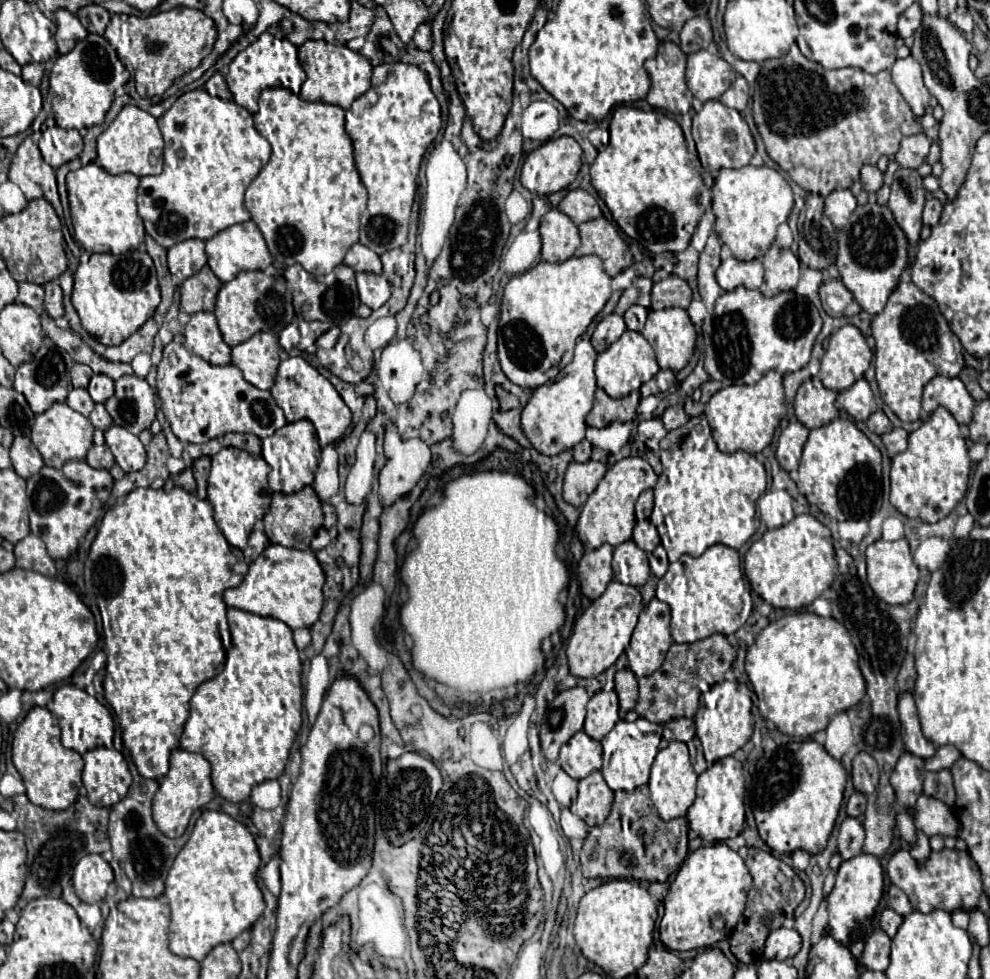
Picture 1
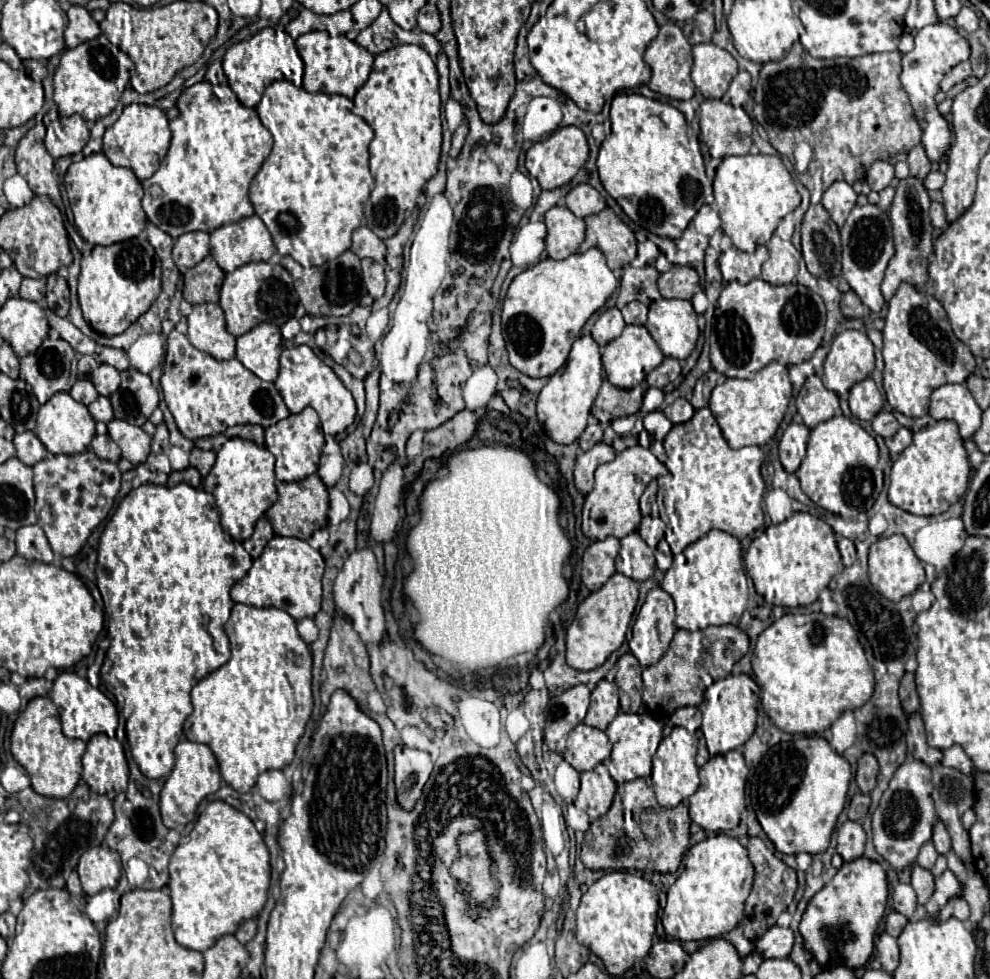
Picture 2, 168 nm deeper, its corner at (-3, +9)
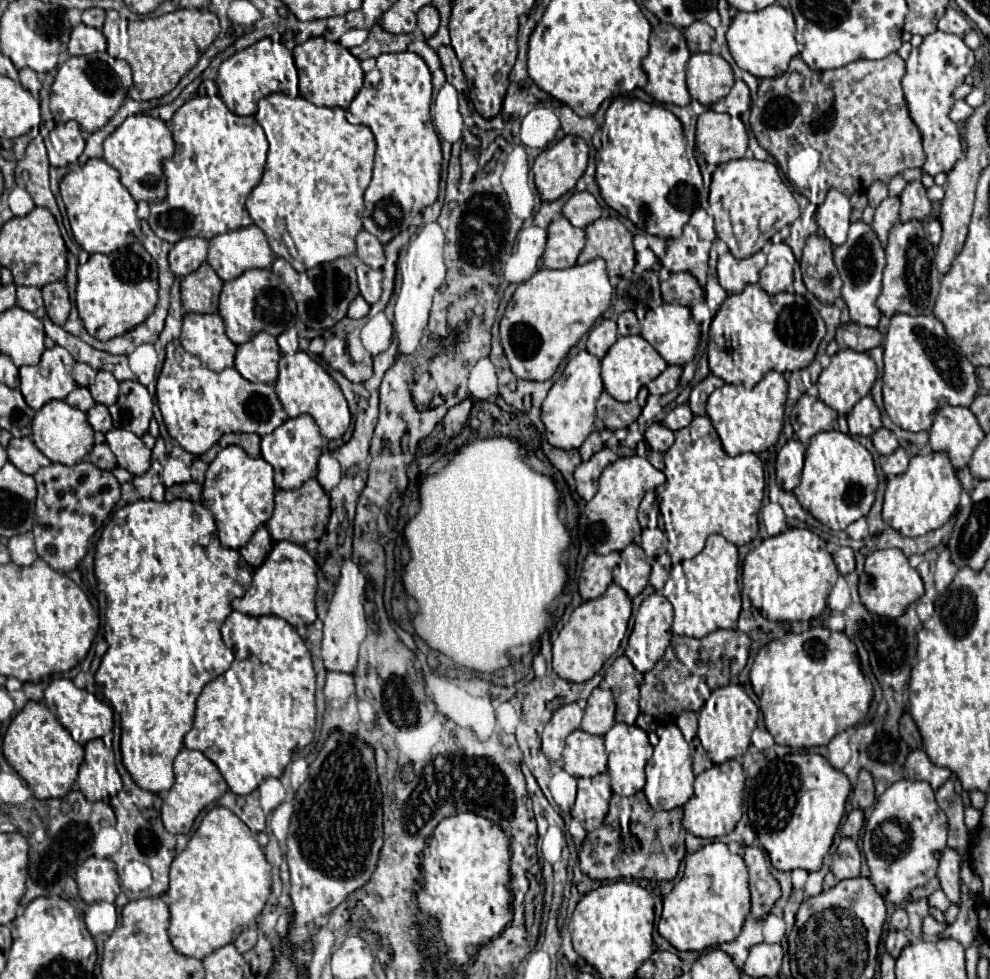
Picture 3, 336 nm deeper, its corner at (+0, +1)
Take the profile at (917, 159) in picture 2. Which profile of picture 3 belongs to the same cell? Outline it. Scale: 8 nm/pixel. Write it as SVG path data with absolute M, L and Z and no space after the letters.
M913 180L901 192L901 220L923 220L931 212L931 202L921 180Z

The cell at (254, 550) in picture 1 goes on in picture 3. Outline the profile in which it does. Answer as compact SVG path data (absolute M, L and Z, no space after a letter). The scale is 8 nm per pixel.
M261 526L261 528L253 534L253 538L251 538L239 552L241 552L241 556L245 558L247 564L251 564L253 568L257 568L257 566L261 566L263 560L267 558L271 546L273 546L273 540L271 540L267 528Z

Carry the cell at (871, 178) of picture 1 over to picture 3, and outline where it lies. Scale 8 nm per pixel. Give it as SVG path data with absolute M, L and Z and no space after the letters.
M875 180L875 182L869 186L867 196L869 196L869 206L877 208L877 206L887 198L887 184L881 182L881 180Z

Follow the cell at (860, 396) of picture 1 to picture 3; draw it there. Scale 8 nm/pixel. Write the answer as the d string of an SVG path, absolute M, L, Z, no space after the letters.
M871 394L863 396L853 410L847 414L849 434L853 436L871 436L875 430L881 428L881 412Z

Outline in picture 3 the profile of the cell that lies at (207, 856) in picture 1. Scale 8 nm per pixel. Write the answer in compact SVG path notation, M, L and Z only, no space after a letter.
M215 806L205 814L187 848L175 856L169 880L171 944L179 954L203 960L213 950L235 942L237 934L261 914L271 892L271 864L253 832L231 810Z

